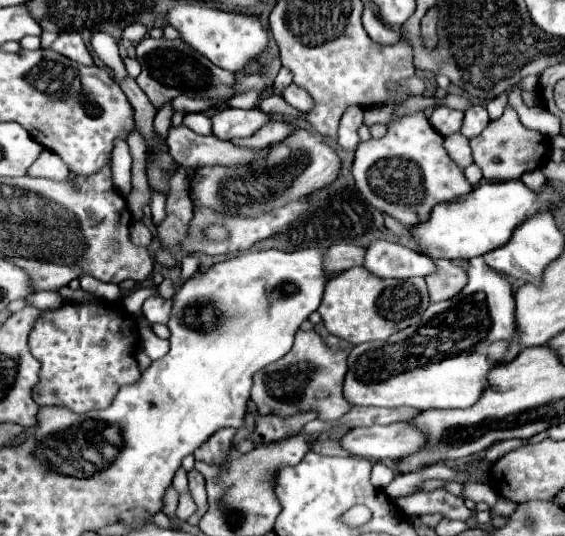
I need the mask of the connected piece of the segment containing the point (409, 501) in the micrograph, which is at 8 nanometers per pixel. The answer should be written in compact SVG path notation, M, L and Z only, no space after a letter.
M435 488L429 492L415 492L411 496L403 496L395 500L397 508L401 508L407 516L421 516L421 514L443 514L449 520L467 520L471 510L463 504L461 498L449 494L445 488Z

